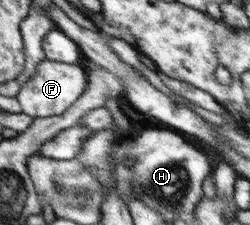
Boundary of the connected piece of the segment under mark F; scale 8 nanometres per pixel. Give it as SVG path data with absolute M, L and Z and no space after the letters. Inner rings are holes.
M44 59L36 68L37 72L21 84L17 94L22 112L32 118L63 115L86 89L88 75L84 74L84 69L78 64L70 65Z

